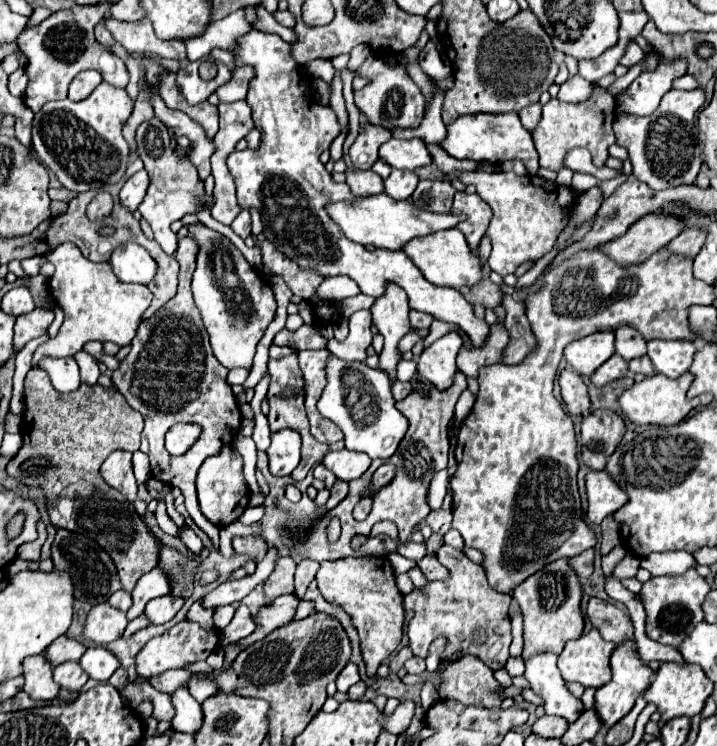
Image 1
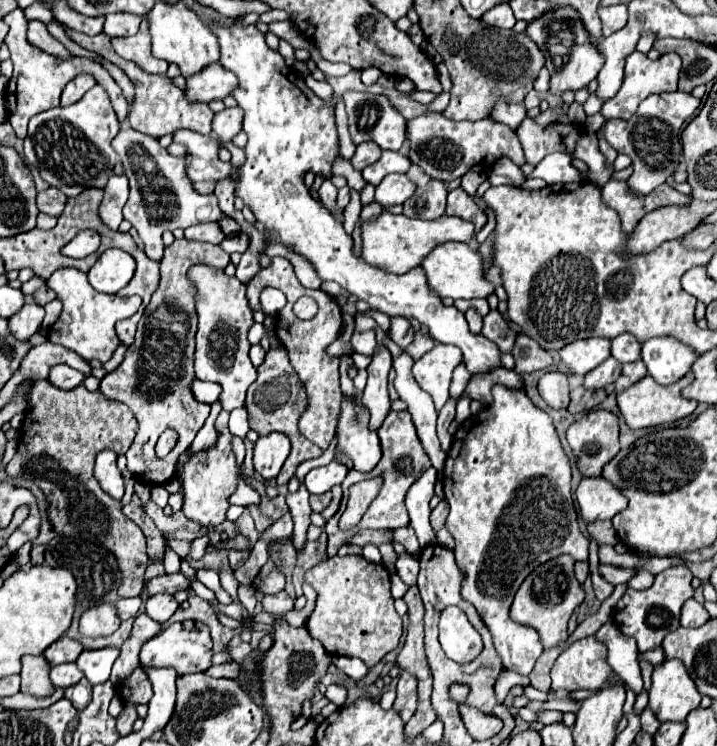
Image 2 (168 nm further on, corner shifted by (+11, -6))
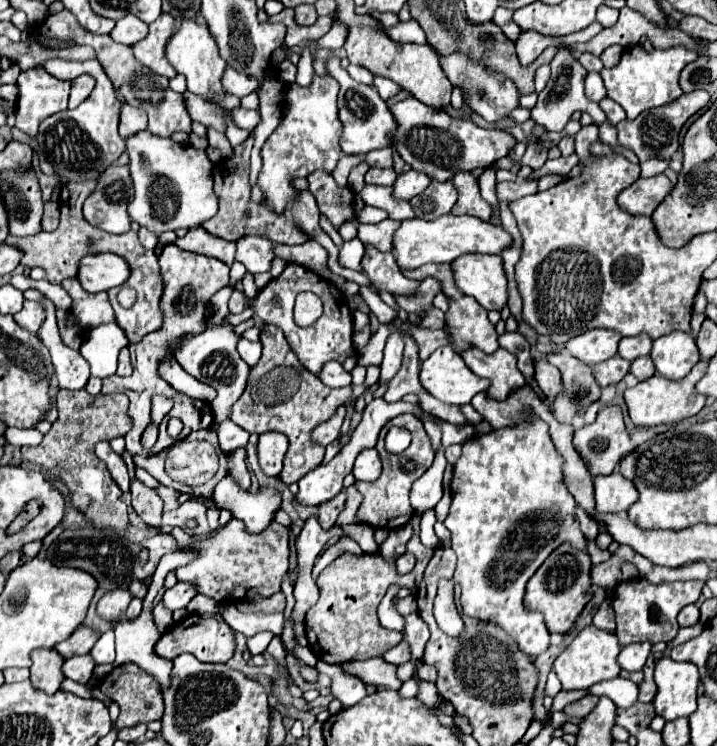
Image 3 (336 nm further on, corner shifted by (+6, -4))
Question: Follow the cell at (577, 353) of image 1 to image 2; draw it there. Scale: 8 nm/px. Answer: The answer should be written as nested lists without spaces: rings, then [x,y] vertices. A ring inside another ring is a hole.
[[[585,338],[563,346],[559,350],[559,356],[573,370],[573,374],[585,376],[589,370],[593,370],[611,356],[609,348],[611,340],[607,338]]]

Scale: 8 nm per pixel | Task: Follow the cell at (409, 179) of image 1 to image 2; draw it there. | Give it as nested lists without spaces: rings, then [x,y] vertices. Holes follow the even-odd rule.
[[[389,174],[383,178],[383,182],[375,190],[375,200],[381,206],[393,206],[393,204],[403,204],[413,192],[415,192],[415,182],[407,178],[407,174]]]

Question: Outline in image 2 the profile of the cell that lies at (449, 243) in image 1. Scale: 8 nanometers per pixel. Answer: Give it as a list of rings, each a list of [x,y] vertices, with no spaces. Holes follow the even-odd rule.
[[[447,242],[443,246],[437,246],[437,250],[433,250],[421,264],[421,268],[427,274],[429,286],[441,296],[449,296],[453,300],[463,298],[463,300],[471,300],[471,298],[487,298],[495,292],[493,282],[489,282],[485,278],[485,270],[483,270],[483,258],[477,250],[471,250],[467,244],[461,242]]]

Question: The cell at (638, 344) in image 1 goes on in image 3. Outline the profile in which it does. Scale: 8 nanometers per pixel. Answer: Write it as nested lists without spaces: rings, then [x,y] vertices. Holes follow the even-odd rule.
[[[638,334],[632,338],[622,338],[620,346],[618,346],[618,354],[622,358],[626,358],[628,362],[632,362],[640,356],[646,356],[650,352],[650,348],[652,348],[652,338],[646,334]]]

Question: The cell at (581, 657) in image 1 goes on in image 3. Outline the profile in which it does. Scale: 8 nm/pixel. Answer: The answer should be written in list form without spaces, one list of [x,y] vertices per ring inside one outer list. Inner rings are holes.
[[[594,626],[584,628],[574,642],[554,660],[554,672],[562,682],[562,690],[586,690],[596,682],[616,678],[620,674],[620,666],[616,664],[616,654],[620,652],[620,644],[616,634],[598,630]]]

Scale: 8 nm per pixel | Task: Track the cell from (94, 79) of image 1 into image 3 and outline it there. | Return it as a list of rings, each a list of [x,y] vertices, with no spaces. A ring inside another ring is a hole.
[[[82,74],[76,80],[72,80],[72,90],[70,90],[70,104],[68,108],[76,108],[80,102],[84,102],[94,88],[94,78],[90,74]]]

